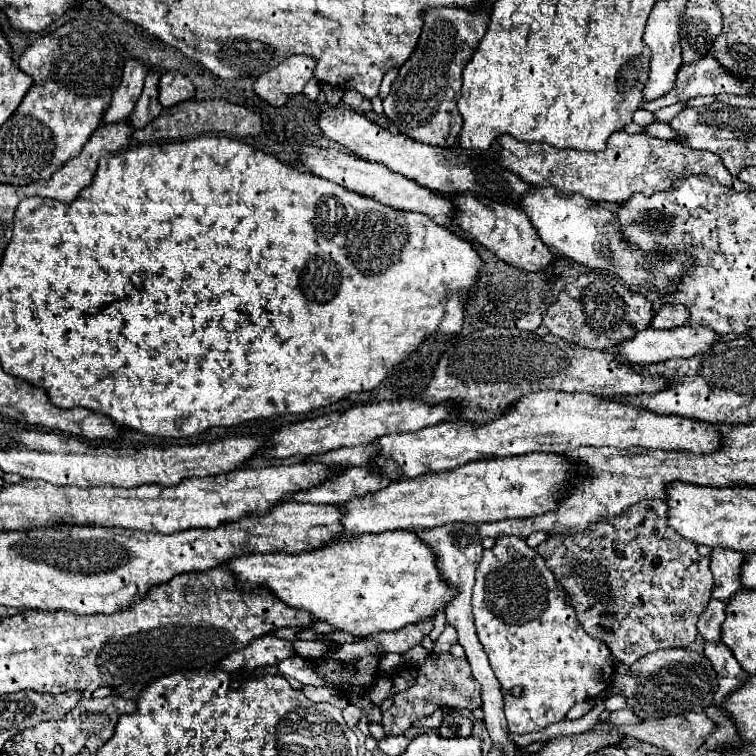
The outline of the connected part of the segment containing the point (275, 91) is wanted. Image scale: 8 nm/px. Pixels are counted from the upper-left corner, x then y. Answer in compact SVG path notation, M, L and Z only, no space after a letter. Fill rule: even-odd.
M291 55L275 69L257 77L253 83L255 93L273 107L283 107L289 97L303 91L313 77L315 59L309 55Z

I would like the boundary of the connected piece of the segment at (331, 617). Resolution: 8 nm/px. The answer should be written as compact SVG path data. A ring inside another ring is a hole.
M387 531L387 533L379 533L379 535L359 535L359 537L349 537L349 539L337 539L335 543L327 545L327 547L321 547L317 551L303 551L303 553L297 553L297 555L289 555L289 553L283 553L283 551L277 551L277 553L267 553L267 555L243 555L243 557L237 557L237 559L231 559L229 563L229 569L235 573L237 581L243 585L243 589L257 589L259 585L263 587L269 587L273 589L273 593L283 601L287 603L289 607L295 607L295 609L305 609L309 611L311 615L315 615L317 619L321 621L327 621L331 625L335 625L337 629L343 629L351 635L357 635L357 637L369 637L373 633L379 633L379 631L399 631L403 629L405 625L411 625L411 623L419 623L423 619L429 619L433 617L435 613L443 611L443 607L447 605L447 601L451 601L457 591L441 577L439 573L439 567L437 567L437 557L435 553L431 553L431 547L427 547L427 543L423 543L413 531Z

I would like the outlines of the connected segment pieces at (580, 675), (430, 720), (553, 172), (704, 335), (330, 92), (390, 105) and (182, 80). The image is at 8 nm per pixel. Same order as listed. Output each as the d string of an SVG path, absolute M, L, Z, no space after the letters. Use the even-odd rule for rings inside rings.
M499 537L493 549L483 553L471 605L477 637L505 693L505 717L511 733L531 733L557 723L575 703L609 689L615 657L601 639L583 631L565 589L525 539ZM515 685L523 687L521 697L507 695Z
M443 709L435 711L435 715L431 715L427 719L419 719L419 723L413 723L411 727L417 727L417 729L437 729L441 725L441 719L443 719Z
M617 131L609 137L605 151L575 151L575 149L557 149L547 143L527 143L517 141L511 135L499 137L501 151L493 157L515 171L527 183L535 187L557 187L559 191L581 193L595 201L609 201L609 203L623 203L631 199L633 193L653 195L657 191L665 191L677 179L685 179L687 175L709 175L715 177L721 185L735 189L735 191L751 191L747 183L739 177L733 177L721 163L719 155L711 151L697 151L689 145L681 145L677 141L663 141L651 137L647 133L631 135L625 131Z
M683 325L683 327L675 327L675 329L645 329L639 331L633 339L629 339L627 343L617 345L617 353L619 359L631 365L651 365L651 363L663 363L675 357L695 357L701 355L703 351L709 351L715 343L719 341L719 335L715 331L711 331L711 327L691 327L691 325Z
M322 83L322 91L326 96L326 103L329 107L339 105L341 98L344 94L344 87L333 87L327 83Z
M441 7L435 15L425 15L425 27L417 49L409 61L399 69L391 93L383 99L385 117L397 127L399 133L417 139L419 143L453 147L461 133L461 115L457 111L457 99L461 91L461 73L471 61L479 39L483 39L489 23L489 11L481 9L471 15L465 9Z
M165 73L159 79L159 103L163 107L173 107L195 95L193 83L181 73Z

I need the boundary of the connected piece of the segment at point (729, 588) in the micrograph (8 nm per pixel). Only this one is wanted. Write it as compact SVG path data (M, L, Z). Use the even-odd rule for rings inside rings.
M715 547L711 551L711 571L713 571L713 597L727 601L735 595L737 589L741 589L741 565L745 561L745 553Z

